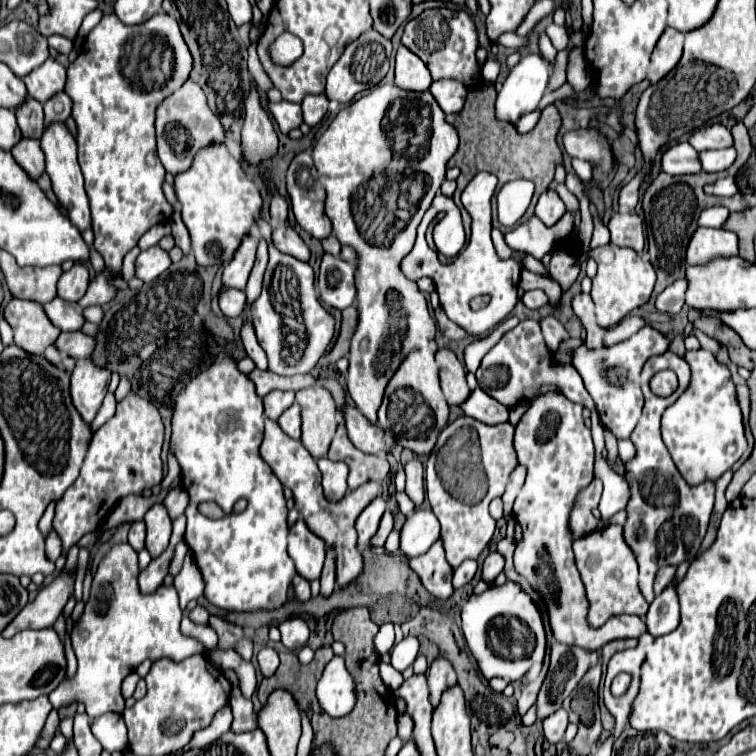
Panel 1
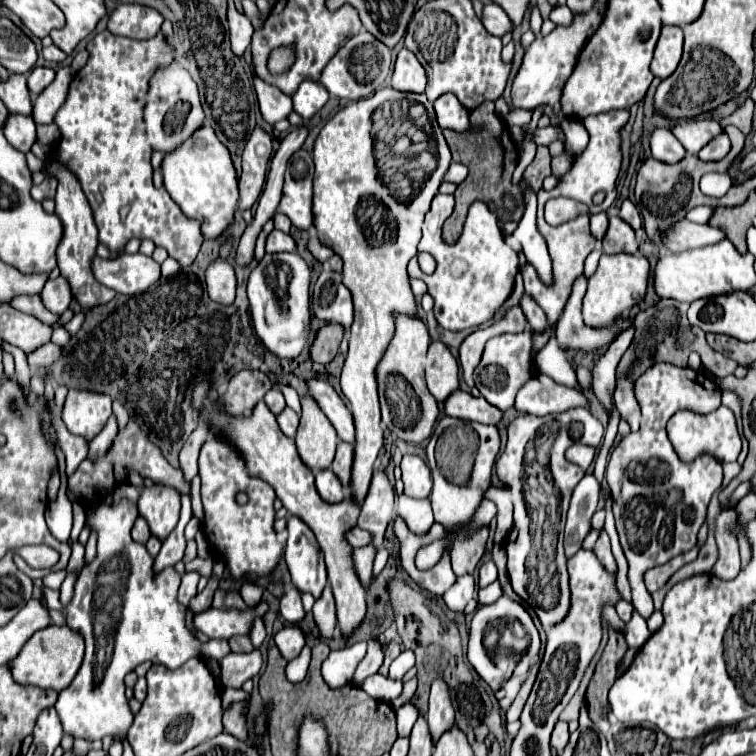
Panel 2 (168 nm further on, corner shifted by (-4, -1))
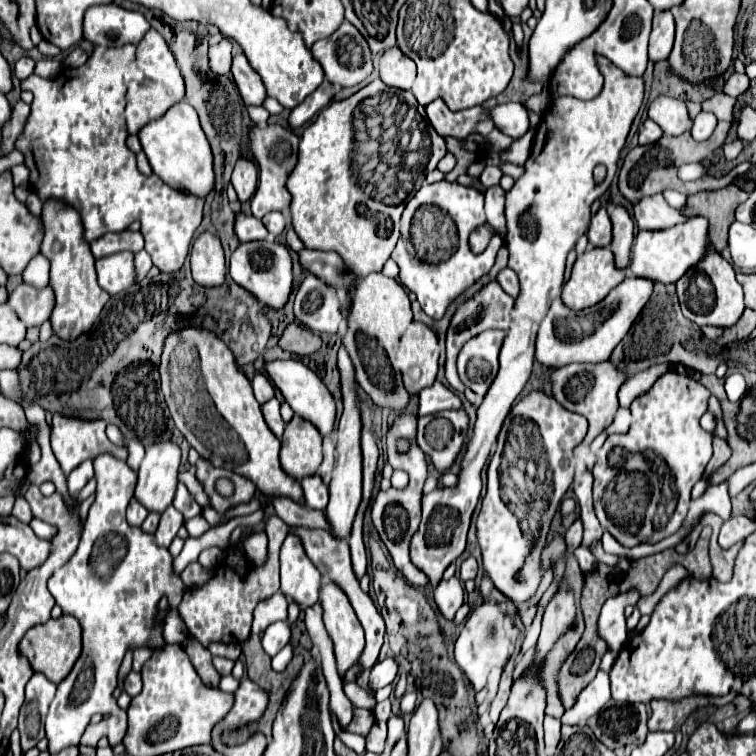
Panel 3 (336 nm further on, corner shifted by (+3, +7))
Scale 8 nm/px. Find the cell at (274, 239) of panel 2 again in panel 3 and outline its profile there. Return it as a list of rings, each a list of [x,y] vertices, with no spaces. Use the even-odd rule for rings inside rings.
[[[238,213],[236,215],[234,229],[236,229],[238,239],[244,241],[244,243],[248,243],[248,241],[262,241],[262,239],[268,237],[262,221],[256,219],[256,217],[248,217],[244,213]]]

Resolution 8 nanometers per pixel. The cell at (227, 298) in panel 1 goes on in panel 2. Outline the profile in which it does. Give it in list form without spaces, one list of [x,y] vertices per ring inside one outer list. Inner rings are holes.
[[[217,259],[209,263],[205,271],[205,283],[207,283],[207,293],[213,301],[221,305],[231,305],[235,299],[235,287],[237,287],[237,277],[235,269],[231,263]]]

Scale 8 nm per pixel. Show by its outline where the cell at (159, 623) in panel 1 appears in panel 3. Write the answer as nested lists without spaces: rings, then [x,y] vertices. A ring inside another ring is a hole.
[[[98,455],[94,459],[94,471],[96,471],[96,499],[88,511],[88,519],[84,525],[84,533],[80,537],[80,545],[72,559],[60,567],[48,581],[48,589],[52,597],[56,599],[56,605],[62,607],[66,615],[74,615],[80,621],[82,627],[82,653],[68,673],[68,677],[58,685],[56,697],[50,703],[48,715],[46,715],[46,737],[50,741],[48,751],[58,753],[70,745],[80,745],[80,737],[84,729],[90,723],[90,717],[100,715],[114,715],[120,711],[116,699],[112,697],[116,689],[116,677],[120,663],[128,649],[140,649],[148,647],[150,651],[162,649],[162,623],[158,621],[158,603],[166,593],[184,593],[184,583],[180,575],[172,569],[172,557],[168,549],[162,549],[156,545],[154,535],[144,533],[142,529],[134,529],[126,523],[126,507],[134,495],[136,485],[136,473],[120,459],[114,459],[112,455]]]

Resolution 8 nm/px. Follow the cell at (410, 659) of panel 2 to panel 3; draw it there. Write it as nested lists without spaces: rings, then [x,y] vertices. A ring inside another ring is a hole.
[[[394,657],[376,663],[370,671],[370,689],[376,691],[388,683],[394,683],[396,675],[398,675],[398,661]]]

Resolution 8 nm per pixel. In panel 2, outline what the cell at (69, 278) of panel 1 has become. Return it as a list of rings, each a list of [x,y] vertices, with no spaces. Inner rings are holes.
[[[57,277],[53,281],[47,281],[43,291],[41,291],[41,301],[45,305],[47,311],[55,313],[55,315],[61,315],[69,303],[71,303],[71,289],[69,289],[69,283],[63,279],[63,277]]]

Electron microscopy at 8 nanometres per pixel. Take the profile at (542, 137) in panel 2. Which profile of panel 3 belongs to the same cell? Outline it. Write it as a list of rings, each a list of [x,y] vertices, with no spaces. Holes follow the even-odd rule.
[[[504,103],[490,109],[494,125],[512,139],[522,137],[530,129],[530,119],[522,103]]]

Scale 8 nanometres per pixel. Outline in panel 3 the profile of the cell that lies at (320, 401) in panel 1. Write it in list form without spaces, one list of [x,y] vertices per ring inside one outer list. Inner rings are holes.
[[[298,415],[292,417],[282,437],[280,463],[282,469],[298,481],[306,475],[318,473],[322,463],[322,435],[314,423]]]

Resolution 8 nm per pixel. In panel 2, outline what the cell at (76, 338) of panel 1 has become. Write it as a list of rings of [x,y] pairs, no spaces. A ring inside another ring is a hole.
[[[45,343],[45,345],[41,345],[41,349],[27,353],[27,363],[33,369],[45,369],[45,367],[51,365],[51,361],[53,361],[53,357],[57,357],[57,353],[61,353],[59,345]]]

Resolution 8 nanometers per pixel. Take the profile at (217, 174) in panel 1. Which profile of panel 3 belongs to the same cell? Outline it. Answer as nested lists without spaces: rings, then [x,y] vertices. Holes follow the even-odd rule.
[[[186,101],[174,105],[162,119],[148,123],[140,133],[142,149],[152,165],[152,171],[166,181],[172,189],[182,193],[194,193],[196,197],[206,199],[214,191],[214,157],[210,143],[200,127],[198,113]]]

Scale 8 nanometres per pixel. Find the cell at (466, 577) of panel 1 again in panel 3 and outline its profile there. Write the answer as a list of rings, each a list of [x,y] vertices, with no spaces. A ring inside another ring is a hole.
[[[458,577],[440,581],[434,587],[434,601],[446,619],[454,619],[456,609],[464,603],[464,585]]]

